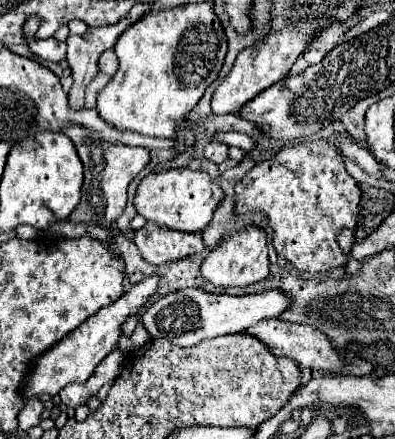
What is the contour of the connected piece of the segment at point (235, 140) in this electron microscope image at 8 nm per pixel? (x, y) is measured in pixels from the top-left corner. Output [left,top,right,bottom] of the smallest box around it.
[215,133,255,151]

